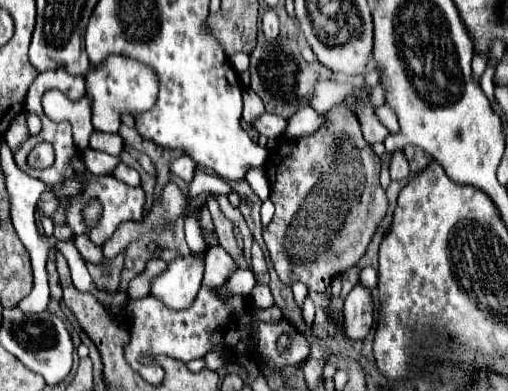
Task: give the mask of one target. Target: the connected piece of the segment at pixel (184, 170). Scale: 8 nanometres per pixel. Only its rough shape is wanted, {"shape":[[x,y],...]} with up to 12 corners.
{"shape":[[186,154],[170,163],[186,184],[194,178],[194,160]]}

